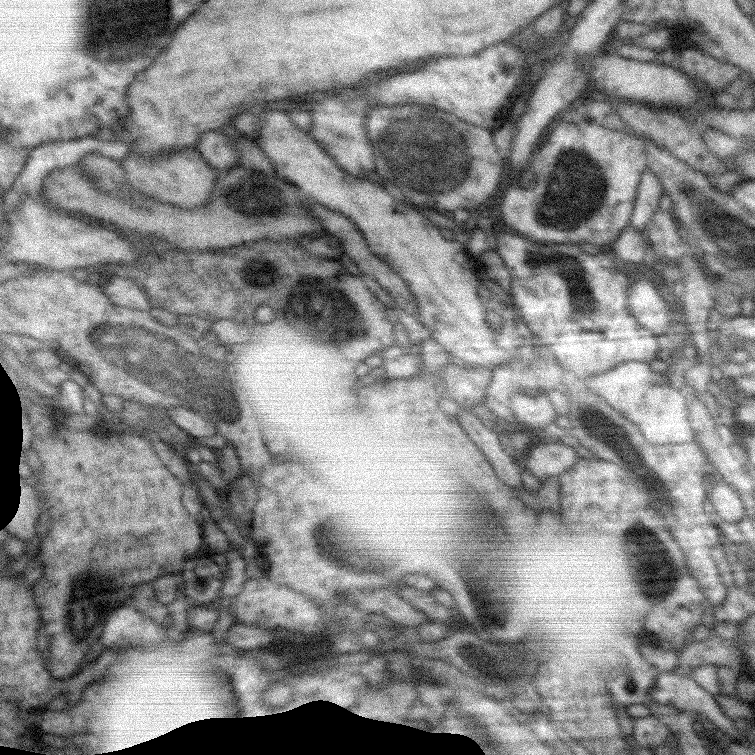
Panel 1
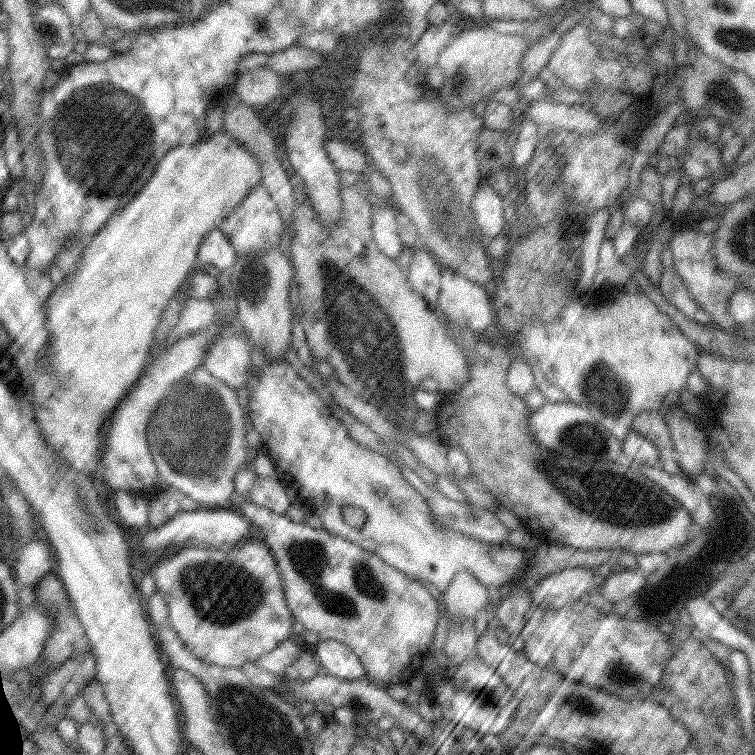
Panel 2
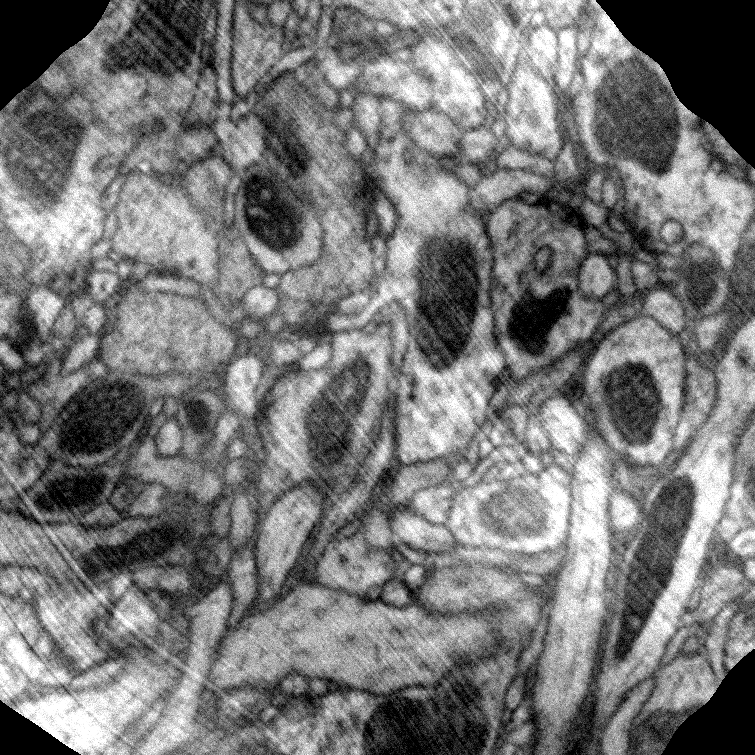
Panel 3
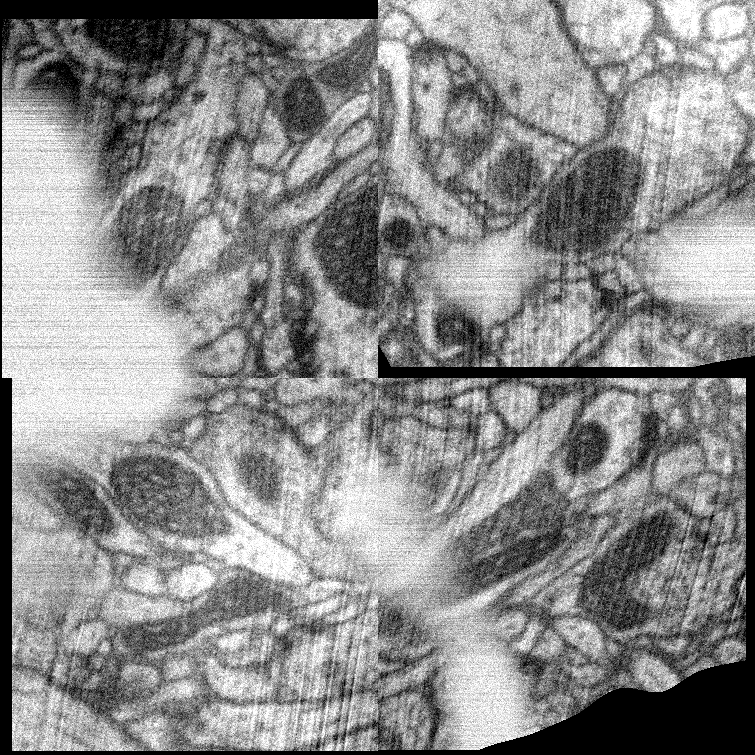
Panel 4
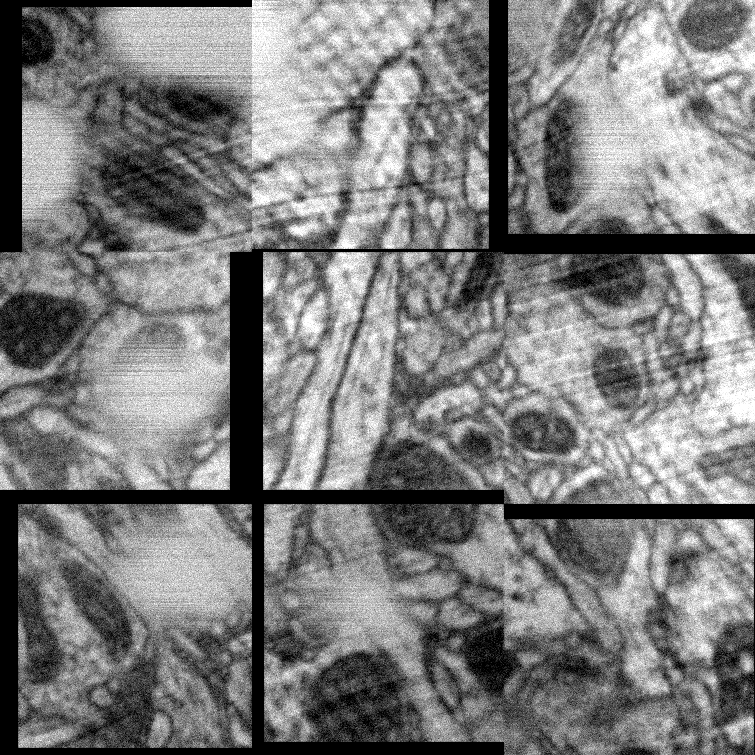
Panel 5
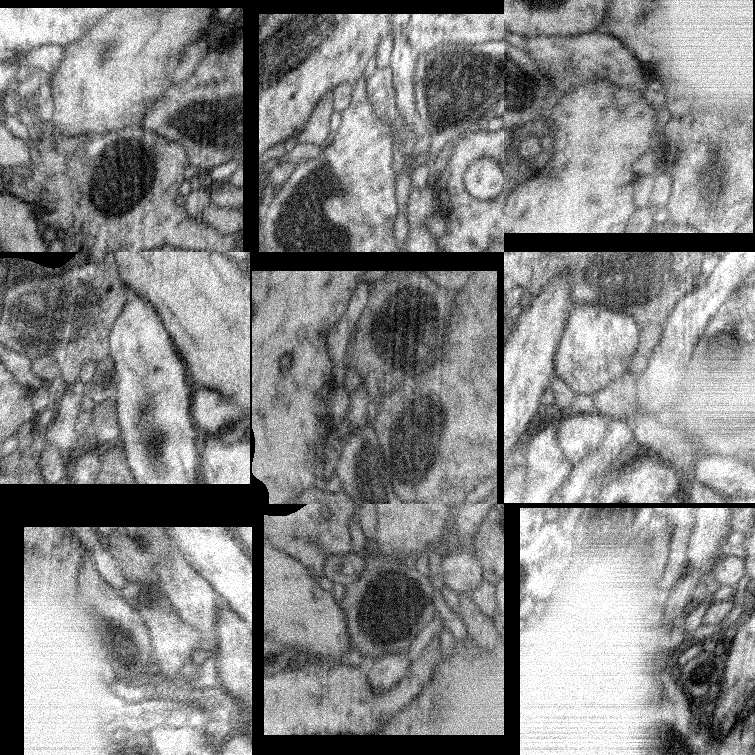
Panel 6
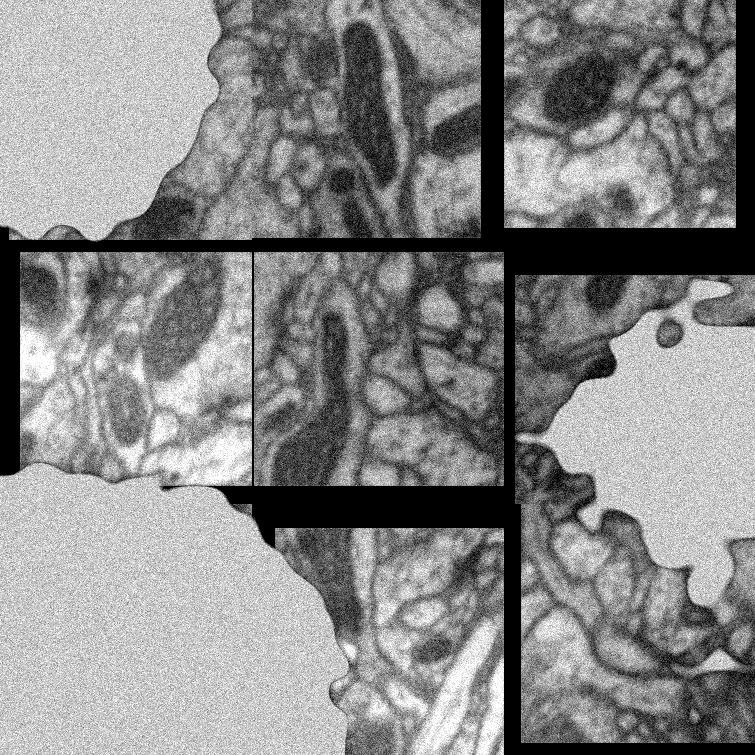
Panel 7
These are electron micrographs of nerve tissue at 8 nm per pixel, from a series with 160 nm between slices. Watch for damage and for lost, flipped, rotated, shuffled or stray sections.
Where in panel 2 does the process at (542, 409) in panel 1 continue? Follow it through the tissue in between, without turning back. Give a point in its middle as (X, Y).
(468, 597)

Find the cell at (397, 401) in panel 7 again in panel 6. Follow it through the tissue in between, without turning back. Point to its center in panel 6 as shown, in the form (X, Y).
(113, 716)

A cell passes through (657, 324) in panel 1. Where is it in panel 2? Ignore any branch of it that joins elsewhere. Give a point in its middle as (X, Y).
(338, 659)

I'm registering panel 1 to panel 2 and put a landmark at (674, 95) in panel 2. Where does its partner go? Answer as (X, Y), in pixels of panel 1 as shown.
(94, 588)

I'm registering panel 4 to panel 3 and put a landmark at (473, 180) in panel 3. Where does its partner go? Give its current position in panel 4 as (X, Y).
(212, 191)

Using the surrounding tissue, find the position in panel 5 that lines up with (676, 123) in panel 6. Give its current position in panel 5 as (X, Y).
(598, 84)

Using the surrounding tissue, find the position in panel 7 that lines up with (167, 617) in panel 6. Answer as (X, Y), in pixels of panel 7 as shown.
(372, 287)

